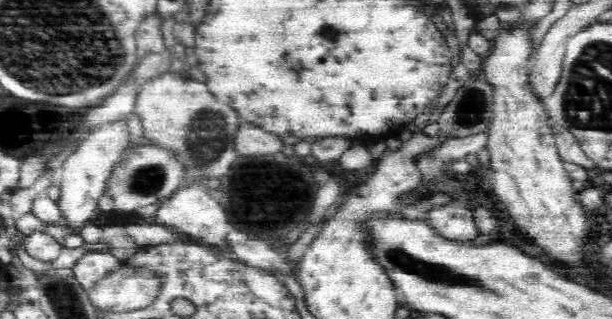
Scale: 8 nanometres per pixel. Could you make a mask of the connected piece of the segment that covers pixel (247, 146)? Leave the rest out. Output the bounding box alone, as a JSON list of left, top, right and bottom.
[235,122,283,154]

